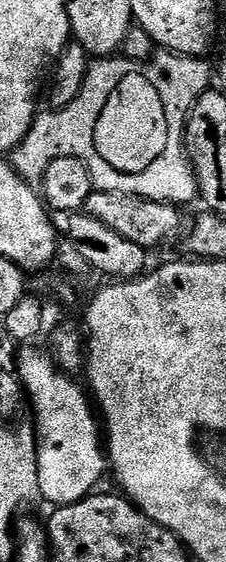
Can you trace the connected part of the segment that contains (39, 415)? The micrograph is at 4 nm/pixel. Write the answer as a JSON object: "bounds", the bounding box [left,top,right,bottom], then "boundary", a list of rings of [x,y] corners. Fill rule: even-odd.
{"bounds":[17,348,109,507],"boundary":[[[27,348],[19,358],[17,377],[22,389],[31,397],[35,413],[35,451],[39,469],[39,494],[52,507],[68,506],[86,498],[109,470],[105,461],[105,442],[101,437],[101,422],[96,407],[82,385],[74,382],[70,373],[55,365],[50,353]]]}

